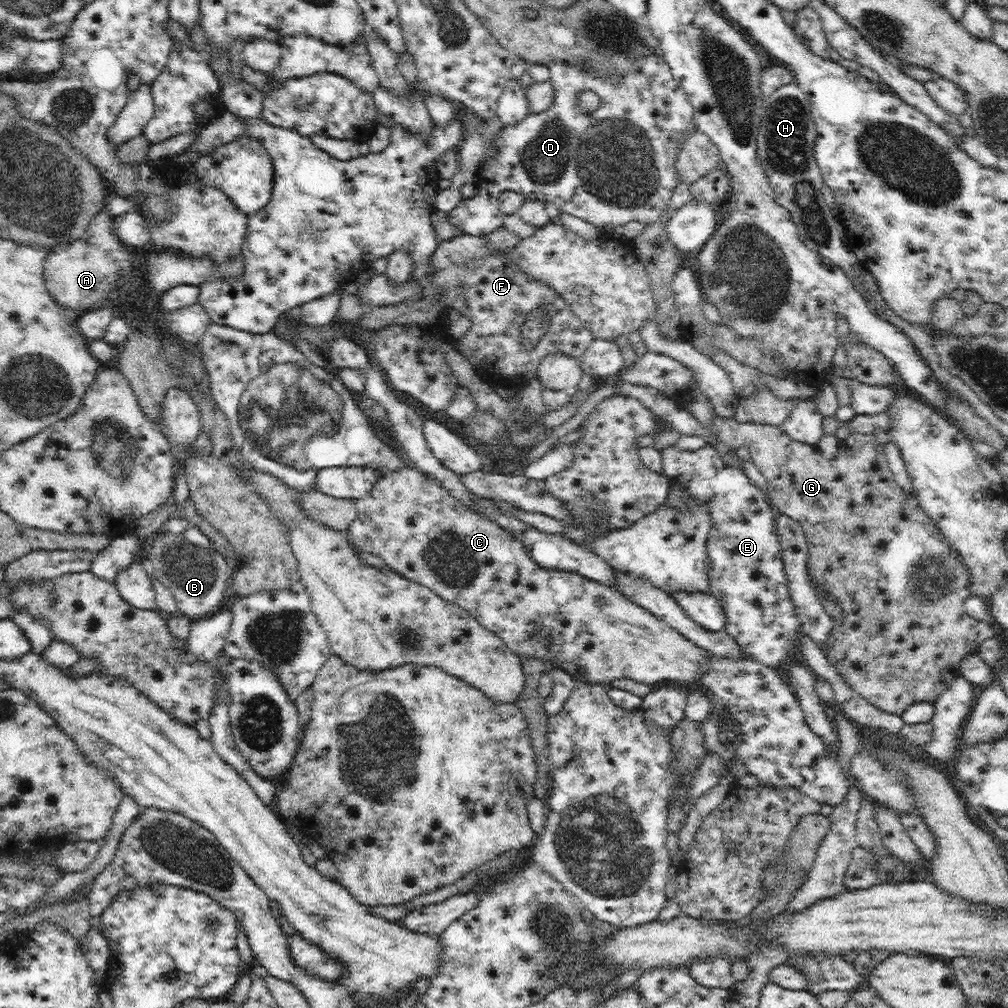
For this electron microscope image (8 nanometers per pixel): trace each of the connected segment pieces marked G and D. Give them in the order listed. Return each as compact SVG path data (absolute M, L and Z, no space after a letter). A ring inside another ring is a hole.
M714 418L713 431L718 435L718 442L721 446L728 449L737 450L739 446L746 445L749 448L751 459L756 463L756 467L767 480L767 497L776 511L776 515L786 515L791 519L798 521L807 536L807 545L809 548L809 557L807 560L807 571L812 582L819 584L819 588L827 591L839 604L843 612L843 622L835 624L827 644L825 645L826 656L832 662L832 665L838 669L839 674L843 676L844 681L860 694L862 698L868 700L870 704L878 709L889 712L890 714L900 715L913 704L919 702L931 702L940 697L950 684L962 676L959 669L960 661L968 654L977 653L984 640L993 638L993 630L989 624L982 623L970 615L966 615L965 600L971 594L970 573L968 567L961 562L959 554L955 552L948 544L947 538L940 532L938 526L932 522L932 519L921 509L915 491L908 492L904 490L896 481L895 476L890 470L883 445L877 441L873 434L862 434L860 432L851 432L844 441L840 441L832 460L821 455L816 446L810 446L804 442L792 440L786 434L781 426L759 424L759 423L740 423L735 418Z
M660 52L653 54L650 62L646 59L638 59L636 61L637 67L633 71L628 71L621 79L610 79L604 73L596 73L596 71L588 71L580 65L572 65L566 61L558 61L549 64L549 81L552 82L554 87L554 104L544 112L534 113L531 112L520 120L518 124L506 124L499 132L493 145L497 152L494 155L486 156L482 162L479 172L477 173L478 179L476 180L477 191L472 198L463 199L454 210L447 214L448 222L452 223L456 228L459 228L464 234L471 234L474 236L487 236L494 230L498 230L503 226L505 218L504 213L500 211L500 196L501 192L506 190L513 190L522 195L524 199L550 201L550 203L558 207L560 213L566 213L579 219L586 220L596 227L602 228L606 224L612 224L614 227L623 227L624 224L630 222L638 222L640 224L649 225L656 219L662 216L663 212L668 209L668 203L672 197L672 191L680 185L683 180L676 169L676 162L678 162L678 154L684 146L684 142L690 138L693 132L697 131L697 125L694 122L694 109L691 102L688 100L687 94L682 90L678 81L673 77L668 63ZM592 90L600 96L600 106L594 112L584 112L580 106L579 96L582 91Z

